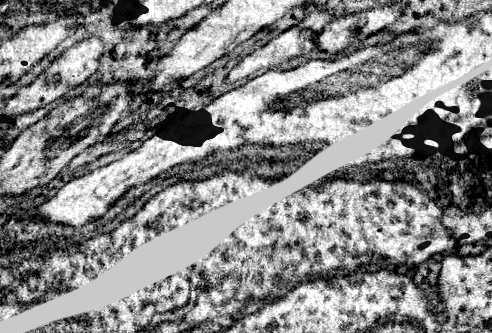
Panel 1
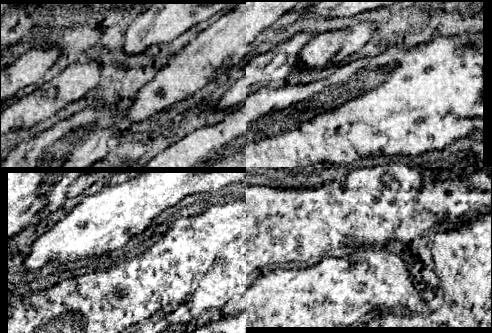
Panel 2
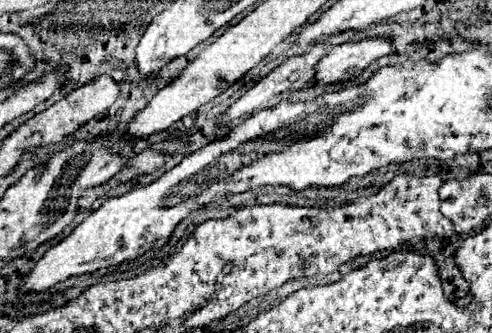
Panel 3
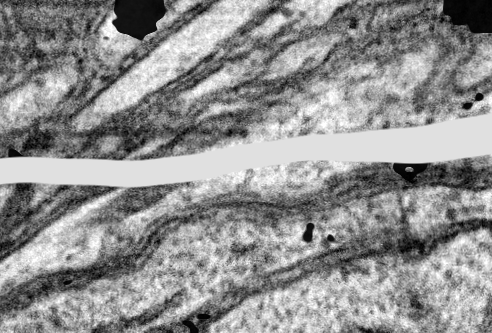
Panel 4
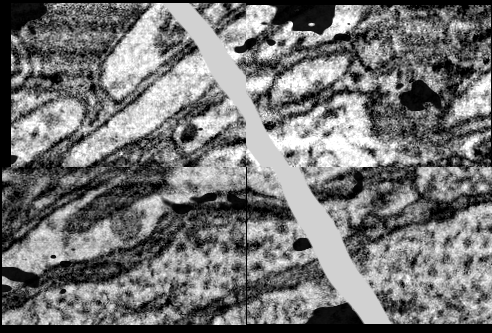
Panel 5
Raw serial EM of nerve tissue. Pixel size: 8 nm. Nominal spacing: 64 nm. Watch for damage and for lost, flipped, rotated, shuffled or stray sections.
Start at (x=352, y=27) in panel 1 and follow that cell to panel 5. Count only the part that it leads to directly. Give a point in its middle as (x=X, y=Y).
(x=315, y=75)

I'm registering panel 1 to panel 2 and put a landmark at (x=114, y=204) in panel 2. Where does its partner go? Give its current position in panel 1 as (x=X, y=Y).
(x=99, y=184)

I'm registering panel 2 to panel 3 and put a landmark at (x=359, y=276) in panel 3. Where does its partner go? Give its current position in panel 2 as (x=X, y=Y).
(x=330, y=267)

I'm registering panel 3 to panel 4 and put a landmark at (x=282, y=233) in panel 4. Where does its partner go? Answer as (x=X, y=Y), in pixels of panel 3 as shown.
(x=320, y=236)

